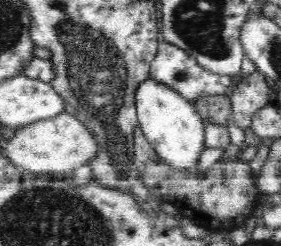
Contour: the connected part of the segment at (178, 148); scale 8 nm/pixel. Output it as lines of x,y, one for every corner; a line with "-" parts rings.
149,80
137,92
137,116
139,128
149,141
153,151
175,172
191,172
197,169
206,144
206,122
195,104
172,92
169,88

